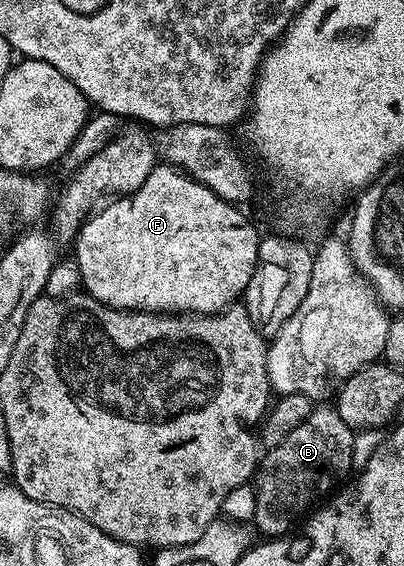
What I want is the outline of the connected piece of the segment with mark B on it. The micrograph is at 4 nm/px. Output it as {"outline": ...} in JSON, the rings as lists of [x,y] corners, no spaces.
{"outline":[[[324,407],[313,408],[312,414],[298,423],[298,427],[294,427],[294,431],[290,431],[282,443],[267,450],[259,458],[254,474],[254,525],[257,530],[260,528],[264,532],[265,538],[285,536],[293,528],[291,525],[295,517],[303,518],[317,502],[327,498],[353,472],[351,451],[354,430],[342,423],[342,415],[338,415],[334,407],[320,408]]]}

